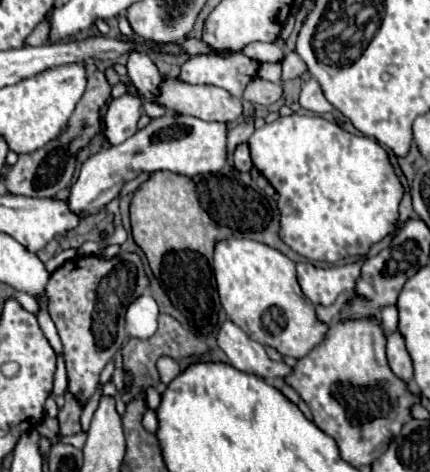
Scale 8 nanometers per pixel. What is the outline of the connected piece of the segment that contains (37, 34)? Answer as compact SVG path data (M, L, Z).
M44 22L44 24L38 24L30 32L30 36L24 40L24 44L26 46L42 46L42 44L46 44L46 38L48 38L48 24Z

